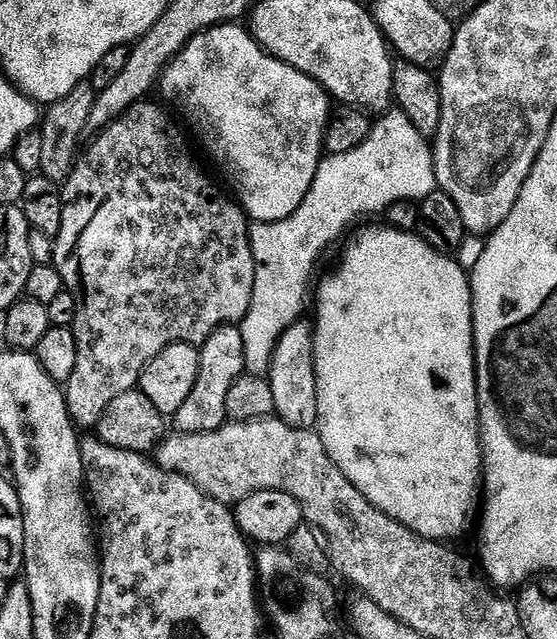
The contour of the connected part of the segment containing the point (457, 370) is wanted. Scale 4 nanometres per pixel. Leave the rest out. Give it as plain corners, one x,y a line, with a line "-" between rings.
382,226
383,228
367,228
360,234
359,240
355,240
347,248
347,253
343,256
343,261
339,264
339,269
324,282
319,288
319,324
317,320
317,335
315,338
315,373
317,374
317,406
319,407
319,415
317,417
317,431
323,438
323,445
327,447
327,452
335,459
335,464
340,470
346,472
351,482
361,490
361,494
365,494
371,499
371,504
377,506
385,514
389,514
389,518
393,518
397,522
401,522
411,532
416,532
418,536
422,536
424,540
438,540
440,542
455,542
459,535
466,530
471,524
471,519
476,519
477,509
481,504
481,496
479,500
479,488
481,492
481,481
485,476
485,449
481,439
481,423
479,416
479,384
475,381
475,339
473,338
473,306
471,305
471,281
468,273
462,264
454,255
439,252
433,246
429,246
429,242
425,242
423,237
415,232
404,232
401,229
392,228
390,226

